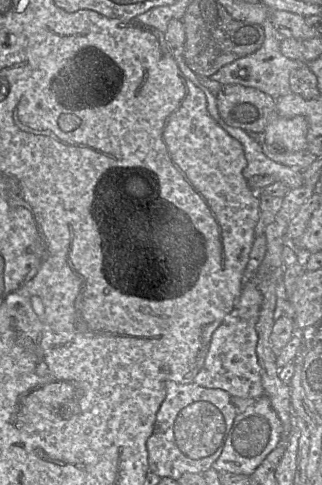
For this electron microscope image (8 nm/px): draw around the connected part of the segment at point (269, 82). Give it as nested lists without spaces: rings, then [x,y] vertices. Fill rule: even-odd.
[[[267,18],[261,25],[265,34],[262,46],[254,53],[221,67],[210,78],[222,85],[239,84],[256,88],[276,99],[292,93],[289,75],[294,68],[300,65],[301,61],[287,58],[282,54],[280,47],[284,37],[275,29],[270,18]],[[241,69],[246,69],[247,75],[239,75]]]

